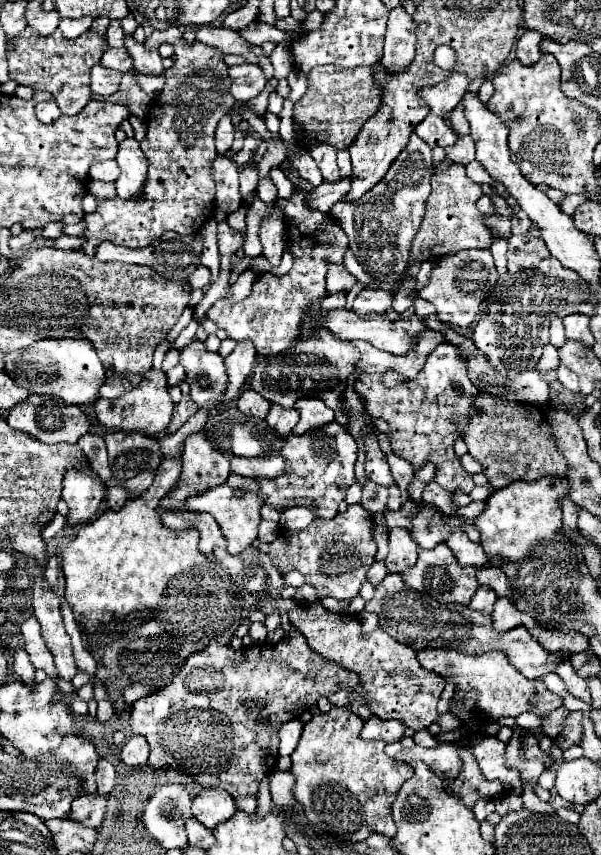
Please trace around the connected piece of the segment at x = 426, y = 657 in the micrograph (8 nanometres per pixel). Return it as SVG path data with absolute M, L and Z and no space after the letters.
M426 649L418 651L418 661L424 669L442 675L456 685L456 699L464 699L468 709L480 709L483 717L518 717L520 713L536 713L544 717L552 709L562 705L562 699L548 691L542 681L526 679L502 651L486 651L482 655L462 655L450 649Z

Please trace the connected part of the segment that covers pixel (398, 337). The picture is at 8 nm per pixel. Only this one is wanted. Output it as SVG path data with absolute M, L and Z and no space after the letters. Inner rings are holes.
M334 309L328 313L326 319L320 319L318 315L312 315L310 317L312 323L320 323L324 325L326 329L334 331L334 335L338 335L340 339L350 339L350 341L356 341L356 339L362 339L362 341L368 341L372 343L374 347L382 349L382 351L388 351L388 353L394 353L394 355L408 355L408 351L412 351L416 347L416 341L418 341L418 335L422 331L426 331L426 321L420 317L420 315L412 315L410 319L398 319L394 323L390 323L390 319L362 319L358 315L354 315L354 311L346 311L346 309Z

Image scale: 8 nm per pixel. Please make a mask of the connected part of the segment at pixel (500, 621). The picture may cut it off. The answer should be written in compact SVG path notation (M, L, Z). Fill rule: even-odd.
M498 597L496 605L494 605L492 625L494 625L494 629L498 633L510 631L510 629L520 625L527 626L526 628L531 634L541 629L533 617L528 615L528 613L518 611L510 599L502 599L502 597Z

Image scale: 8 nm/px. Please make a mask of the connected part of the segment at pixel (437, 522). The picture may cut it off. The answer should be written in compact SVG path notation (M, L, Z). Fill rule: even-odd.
M424 501L414 503L418 507L416 513L412 513L408 519L412 523L410 535L422 549L432 549L440 543L446 543L450 537L450 527L446 525L446 515Z

